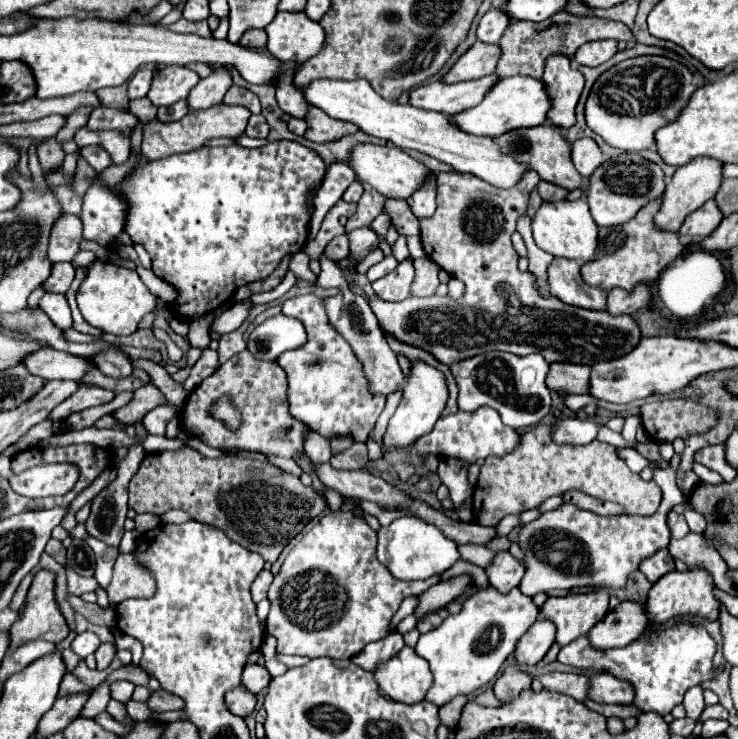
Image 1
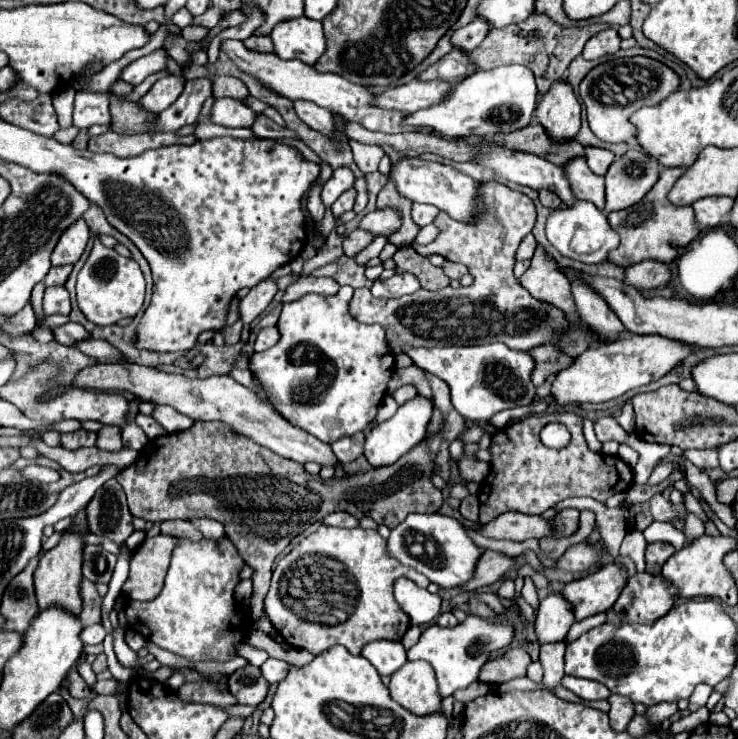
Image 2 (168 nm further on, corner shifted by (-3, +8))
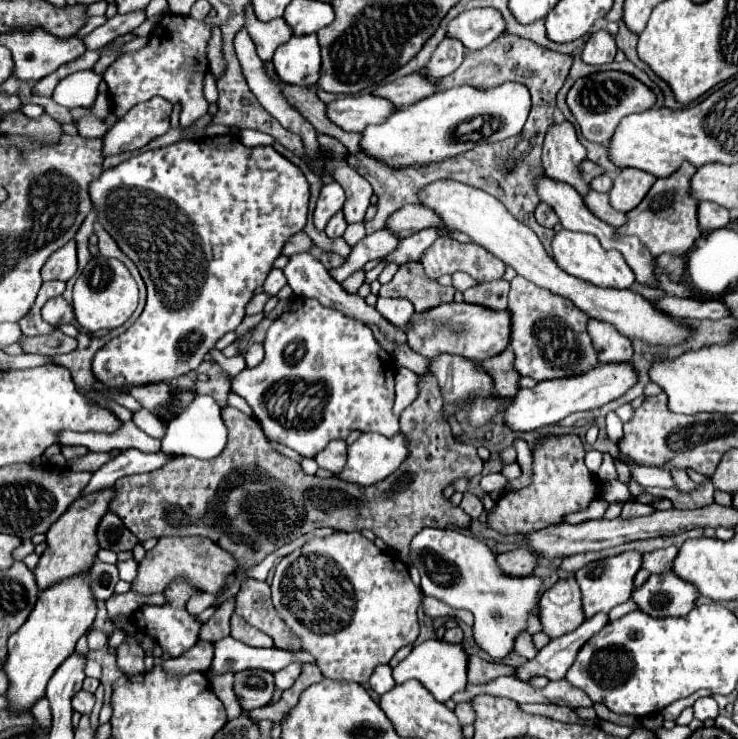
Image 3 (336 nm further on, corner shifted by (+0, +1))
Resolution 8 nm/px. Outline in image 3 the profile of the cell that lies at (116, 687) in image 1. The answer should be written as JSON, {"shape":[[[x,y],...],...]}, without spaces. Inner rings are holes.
{"shape":[[[78,691],[74,697],[72,697],[72,709],[82,713],[82,715],[88,715],[94,707],[94,695],[88,693],[88,691]]]}

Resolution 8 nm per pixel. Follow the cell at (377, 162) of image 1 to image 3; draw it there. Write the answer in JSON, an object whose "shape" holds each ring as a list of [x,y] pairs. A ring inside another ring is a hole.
{"shape":[[[438,181],[438,183],[424,187],[420,191],[420,199],[422,199],[422,205],[436,211],[440,215],[440,219],[444,223],[448,223],[448,227],[466,233],[474,243],[486,247],[492,255],[496,255],[506,265],[516,269],[518,275],[536,283],[538,287],[544,287],[548,291],[554,291],[556,295],[570,299],[576,307],[580,307],[580,311],[584,311],[592,319],[612,323],[622,335],[626,335],[630,339],[636,337],[636,339],[642,339],[642,341],[654,343],[654,345],[682,343],[690,335],[688,325],[676,323],[670,315],[658,311],[650,301],[646,301],[638,293],[632,293],[630,289],[602,289],[592,283],[580,281],[580,279],[568,275],[566,271],[560,271],[558,263],[546,253],[540,239],[524,223],[516,221],[508,213],[508,209],[496,197],[488,195],[486,191],[474,189],[474,187],[458,183],[458,181]]]}

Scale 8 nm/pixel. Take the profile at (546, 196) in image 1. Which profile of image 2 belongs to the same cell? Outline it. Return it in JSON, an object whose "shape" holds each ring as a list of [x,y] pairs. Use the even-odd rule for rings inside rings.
{"shape":[[[539,190],[539,200],[541,200],[543,206],[547,206],[547,208],[559,208],[559,206],[561,206],[559,196],[555,196],[555,192],[551,192],[551,190]]]}

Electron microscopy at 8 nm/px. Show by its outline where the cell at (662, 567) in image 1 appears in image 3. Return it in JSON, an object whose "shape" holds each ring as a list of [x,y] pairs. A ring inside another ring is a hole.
{"shape":[[[666,547],[666,549],[650,551],[644,555],[642,569],[650,571],[650,573],[668,573],[672,569],[676,555],[678,555],[678,547]]]}

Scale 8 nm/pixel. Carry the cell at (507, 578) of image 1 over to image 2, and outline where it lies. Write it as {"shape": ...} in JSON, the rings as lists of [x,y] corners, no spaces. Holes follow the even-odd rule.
{"shape":[[[507,576],[507,580],[501,580],[501,586],[499,586],[497,594],[505,600],[511,600],[515,596],[515,582],[513,582],[511,576]]]}

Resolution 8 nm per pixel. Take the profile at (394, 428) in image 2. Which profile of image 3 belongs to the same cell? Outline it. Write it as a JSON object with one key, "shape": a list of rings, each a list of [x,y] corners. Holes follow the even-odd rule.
{"shape":[[[362,433],[348,447],[348,463],[344,471],[336,473],[336,477],[348,483],[356,483],[358,487],[368,487],[392,475],[406,459],[406,455],[408,449],[402,433],[392,439],[380,433]]]}

